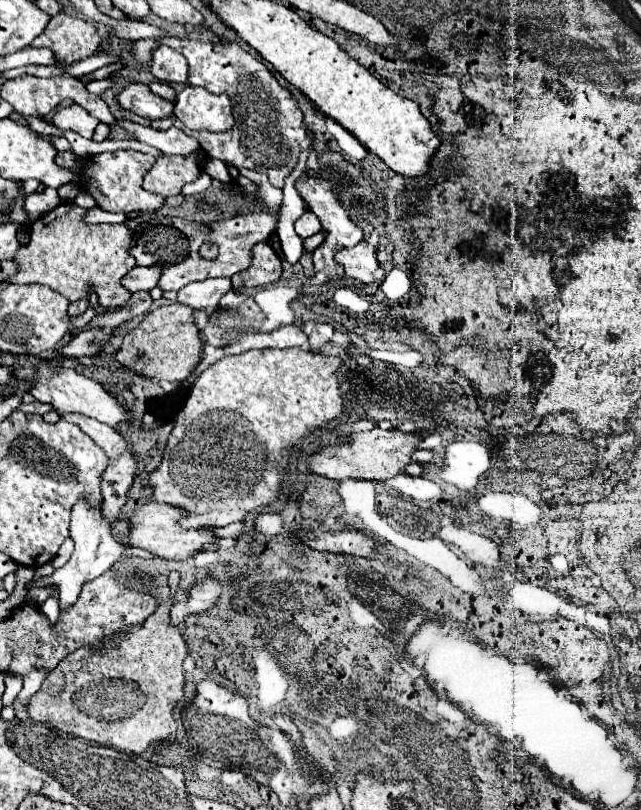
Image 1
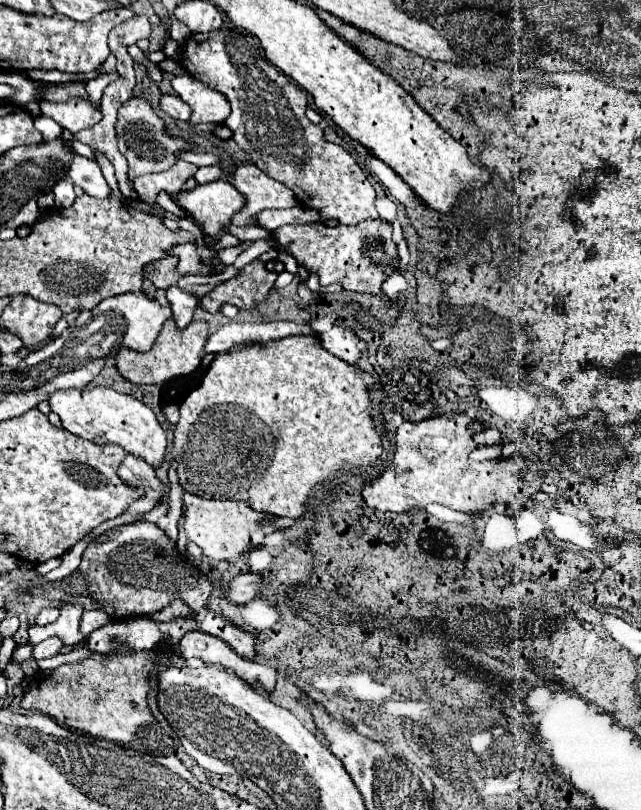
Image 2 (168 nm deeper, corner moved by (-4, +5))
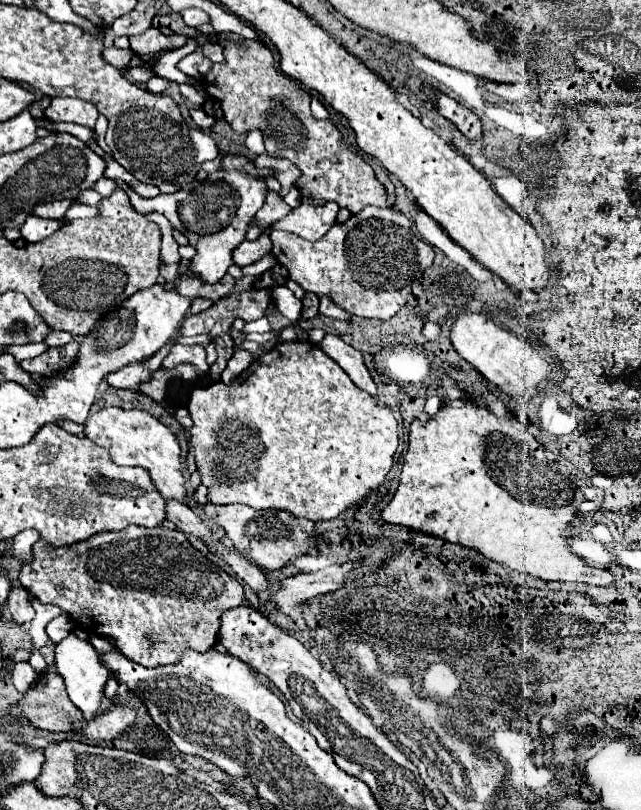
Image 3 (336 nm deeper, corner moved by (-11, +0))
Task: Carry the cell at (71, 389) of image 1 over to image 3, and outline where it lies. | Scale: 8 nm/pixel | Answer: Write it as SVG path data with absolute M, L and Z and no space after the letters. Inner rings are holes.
M103 408L89 416L85 422L85 436L97 446L105 448L115 464L121 466L141 466L145 468L159 494L165 500L177 500L187 504L187 482L181 474L181 446L167 426L143 410L123 410L123 408Z

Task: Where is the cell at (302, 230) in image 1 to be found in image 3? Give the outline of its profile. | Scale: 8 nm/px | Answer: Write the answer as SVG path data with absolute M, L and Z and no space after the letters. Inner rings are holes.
M365 206L357 218L351 216L343 226L335 224L315 242L283 230L273 230L271 242L271 254L287 268L289 278L305 292L329 296L347 314L371 320L387 320L405 306L411 296L411 284L423 278L425 268L431 266L435 258L433 248L419 238L413 222L403 212L377 206ZM369 264L371 276L365 276L369 274Z

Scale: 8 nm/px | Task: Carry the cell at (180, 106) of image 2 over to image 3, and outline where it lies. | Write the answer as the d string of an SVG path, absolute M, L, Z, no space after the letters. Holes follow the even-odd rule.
M193 108L193 110L191 110L191 118L193 118L195 124L197 124L199 128L203 128L203 130L205 130L205 128L211 128L211 126L215 124L215 118L213 118L213 116L207 116L201 108Z

